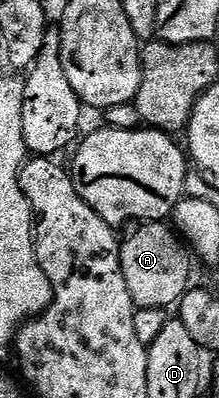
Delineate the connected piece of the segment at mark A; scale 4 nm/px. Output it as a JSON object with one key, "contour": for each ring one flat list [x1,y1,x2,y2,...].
{"contour":[[143,223,120,244,121,271,136,309,166,309,178,306,189,290,192,254,179,233,167,223]]}

